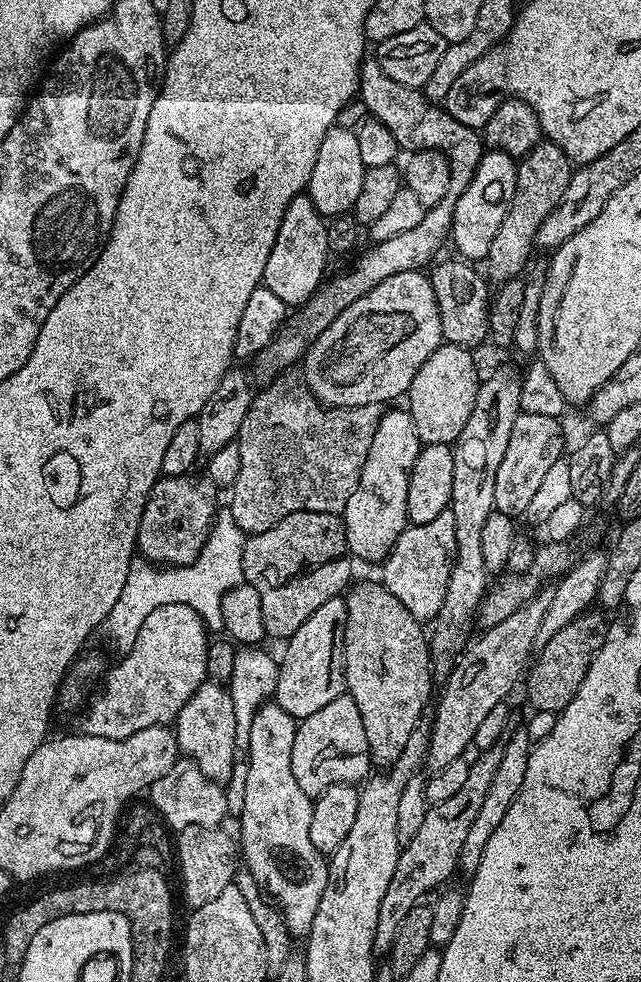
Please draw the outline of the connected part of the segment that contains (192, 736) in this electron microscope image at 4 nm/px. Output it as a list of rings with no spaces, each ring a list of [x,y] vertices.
[[[223,683],[200,684],[190,702],[176,715],[174,731],[181,753],[196,764],[206,778],[217,782],[231,778],[238,747],[235,744],[234,705]]]

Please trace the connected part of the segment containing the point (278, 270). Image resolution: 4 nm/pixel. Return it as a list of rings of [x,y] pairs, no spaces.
[[[295,196],[290,206],[286,206],[286,214],[282,214],[282,226],[278,226],[274,250],[270,250],[270,258],[266,258],[263,287],[269,288],[273,294],[278,294],[278,298],[282,298],[282,302],[289,306],[305,304],[326,280],[324,267],[328,260],[330,261],[326,246],[327,229],[325,217],[320,215],[309,196]]]

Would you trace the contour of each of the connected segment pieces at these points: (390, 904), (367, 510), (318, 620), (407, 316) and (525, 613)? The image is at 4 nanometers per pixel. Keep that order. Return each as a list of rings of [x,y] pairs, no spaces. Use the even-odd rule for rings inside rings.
[[[500,746],[481,752],[478,762],[470,764],[470,774],[464,785],[448,801],[431,805],[426,819],[422,821],[422,827],[414,833],[414,838],[410,838],[408,844],[401,847],[398,866],[394,866],[394,878],[390,878],[390,886],[386,886],[386,895],[382,897],[382,910],[378,910],[378,930],[374,934],[373,953],[387,954],[391,951],[394,934],[398,934],[398,925],[402,918],[406,918],[406,913],[414,910],[414,906],[427,897],[424,895],[431,888],[439,889],[449,883],[447,880],[452,875],[457,875],[466,834],[474,818],[478,818],[478,809],[490,791],[490,782],[494,779],[501,758]]]
[[[407,410],[385,411],[378,422],[378,430],[374,430],[374,442],[370,442],[370,454],[366,454],[366,466],[362,466],[362,478],[358,478],[358,486],[354,494],[350,494],[350,502],[346,502],[342,513],[348,550],[357,561],[382,562],[409,527],[406,514],[408,476],[421,447],[411,414]]]
[[[343,595],[322,602],[298,630],[288,637],[283,658],[279,661],[274,703],[282,706],[297,722],[304,720],[326,702],[345,695],[344,686],[344,623],[346,622],[346,599]]]
[[[420,270],[394,274],[390,278],[386,278],[386,282],[378,282],[378,286],[374,286],[374,290],[362,294],[362,298],[358,298],[358,302],[350,302],[350,306],[346,306],[346,310],[342,310],[342,314],[338,314],[338,318],[334,318],[334,322],[330,322],[330,326],[326,326],[326,330],[322,330],[322,334],[318,334],[318,338],[304,354],[302,379],[304,385],[314,394],[314,398],[326,408],[349,408],[350,406],[370,406],[371,404],[384,406],[387,405],[387,400],[396,400],[399,396],[401,399],[407,393],[410,382],[414,382],[414,374],[418,374],[418,370],[422,370],[422,362],[426,362],[426,358],[430,358],[430,354],[434,354],[434,350],[438,350],[438,346],[443,340],[440,307],[434,298],[431,279]]]
[[[541,590],[522,604],[506,622],[485,628],[465,647],[462,655],[453,663],[451,672],[443,681],[444,689],[439,689],[436,704],[436,717],[430,720],[428,754],[426,768],[429,773],[442,770],[442,766],[463,757],[466,746],[473,744],[478,725],[490,714],[493,706],[505,703],[516,683],[521,683],[530,657],[534,652],[534,642],[541,629],[542,618],[549,609],[552,592]]]

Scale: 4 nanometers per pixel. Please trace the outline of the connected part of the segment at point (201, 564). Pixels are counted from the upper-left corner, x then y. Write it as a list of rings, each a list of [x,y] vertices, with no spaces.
[[[217,511],[212,532],[208,541],[200,551],[200,556],[193,564],[179,566],[157,566],[149,564],[143,558],[133,559],[130,570],[126,574],[126,586],[122,586],[122,594],[118,594],[118,602],[114,602],[114,610],[110,610],[104,619],[102,633],[108,639],[110,647],[116,654],[129,652],[134,646],[134,638],[138,638],[138,630],[142,630],[142,622],[158,606],[181,604],[190,606],[204,620],[209,630],[223,629],[222,602],[230,590],[244,583],[242,570],[242,554],[246,534],[234,522],[231,511]]]

